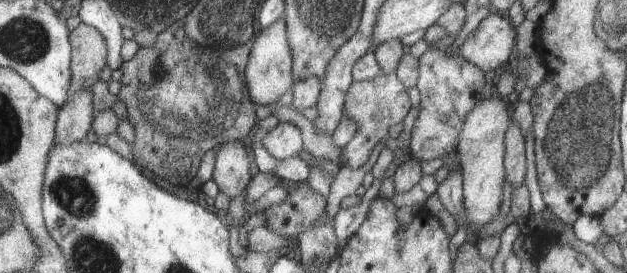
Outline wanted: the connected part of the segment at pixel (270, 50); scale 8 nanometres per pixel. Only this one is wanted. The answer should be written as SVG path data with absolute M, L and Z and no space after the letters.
M284 17L277 19L273 25L261 28L259 35L251 39L250 63L247 63L246 81L249 85L251 99L255 104L270 105L279 102L280 97L295 85L293 71L294 55L287 39L286 22Z

